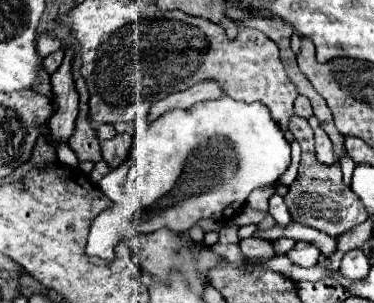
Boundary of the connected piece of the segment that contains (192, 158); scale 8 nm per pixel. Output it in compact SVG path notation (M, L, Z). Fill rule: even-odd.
M224 95L217 100L199 102L187 110L171 110L157 118L147 130L147 150L145 158L131 156L111 170L101 182L99 190L111 200L111 206L95 216L91 222L85 254L97 256L111 262L115 258L115 246L123 240L131 240L139 234L149 234L159 228L169 228L173 232L187 232L201 218L221 220L235 216L247 202L247 196L255 188L269 186L281 178L289 168L291 146L285 140L279 126L275 126L265 104L255 101L251 104L233 100Z

